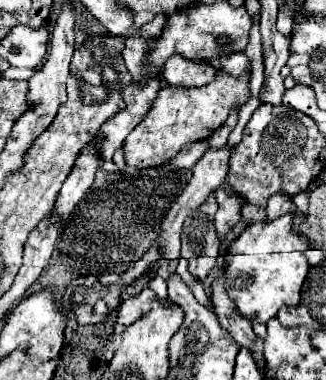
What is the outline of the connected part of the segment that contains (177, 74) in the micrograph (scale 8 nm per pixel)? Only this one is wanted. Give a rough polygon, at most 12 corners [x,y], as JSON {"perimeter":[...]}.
{"perimeter":[[169,57],[163,77],[169,85],[203,87],[215,67]]}

